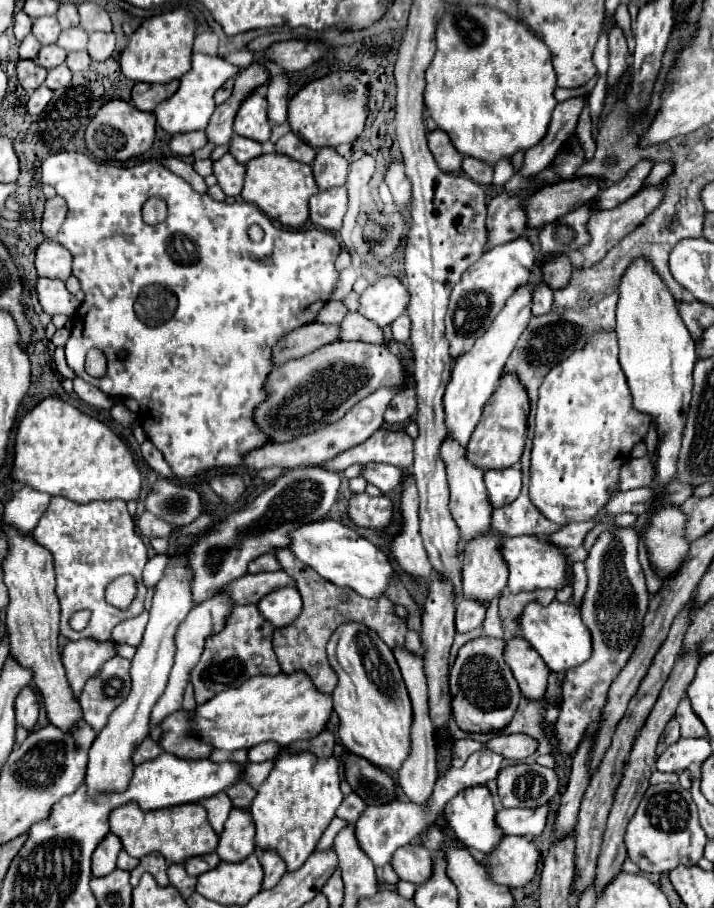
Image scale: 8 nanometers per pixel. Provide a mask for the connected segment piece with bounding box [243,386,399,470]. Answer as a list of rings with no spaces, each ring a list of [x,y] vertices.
[[[397,386],[391,388],[379,388],[373,394],[369,394],[365,400],[357,402],[345,418],[341,418],[337,424],[333,424],[333,428],[323,428],[321,432],[313,432],[309,436],[301,436],[297,440],[291,440],[289,444],[265,444],[261,448],[255,448],[251,452],[247,452],[243,456],[243,464],[247,468],[269,468],[269,466],[281,466],[281,468],[295,468],[295,466],[309,466],[309,464],[321,464],[329,458],[333,458],[335,454],[353,448],[355,444],[365,442],[377,428],[383,426],[383,414],[391,402],[391,398],[399,392]]]

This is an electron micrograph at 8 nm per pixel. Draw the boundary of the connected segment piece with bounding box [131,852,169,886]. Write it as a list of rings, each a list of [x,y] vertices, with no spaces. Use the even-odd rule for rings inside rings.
[[[157,852],[147,854],[145,858],[141,858],[139,866],[135,870],[131,870],[131,886],[137,886],[139,884],[139,878],[141,878],[143,872],[153,874],[155,880],[159,884],[163,884],[163,886],[169,884],[169,880],[167,880],[167,860],[161,854],[157,854]]]

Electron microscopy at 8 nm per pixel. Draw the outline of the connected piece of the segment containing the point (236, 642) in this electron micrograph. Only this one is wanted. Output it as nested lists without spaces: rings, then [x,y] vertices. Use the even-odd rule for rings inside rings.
[[[255,604],[247,606],[233,606],[225,626],[221,632],[209,636],[205,640],[205,648],[201,654],[199,664],[191,670],[191,684],[195,688],[195,700],[197,704],[213,698],[217,692],[239,686],[245,678],[251,676],[277,676],[281,672],[281,666],[277,662],[277,656],[271,648],[271,636],[275,626],[265,620]],[[253,656],[261,656],[261,664],[253,664]]]

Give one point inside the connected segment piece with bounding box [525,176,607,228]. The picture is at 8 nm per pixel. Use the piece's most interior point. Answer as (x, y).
(551, 202)

